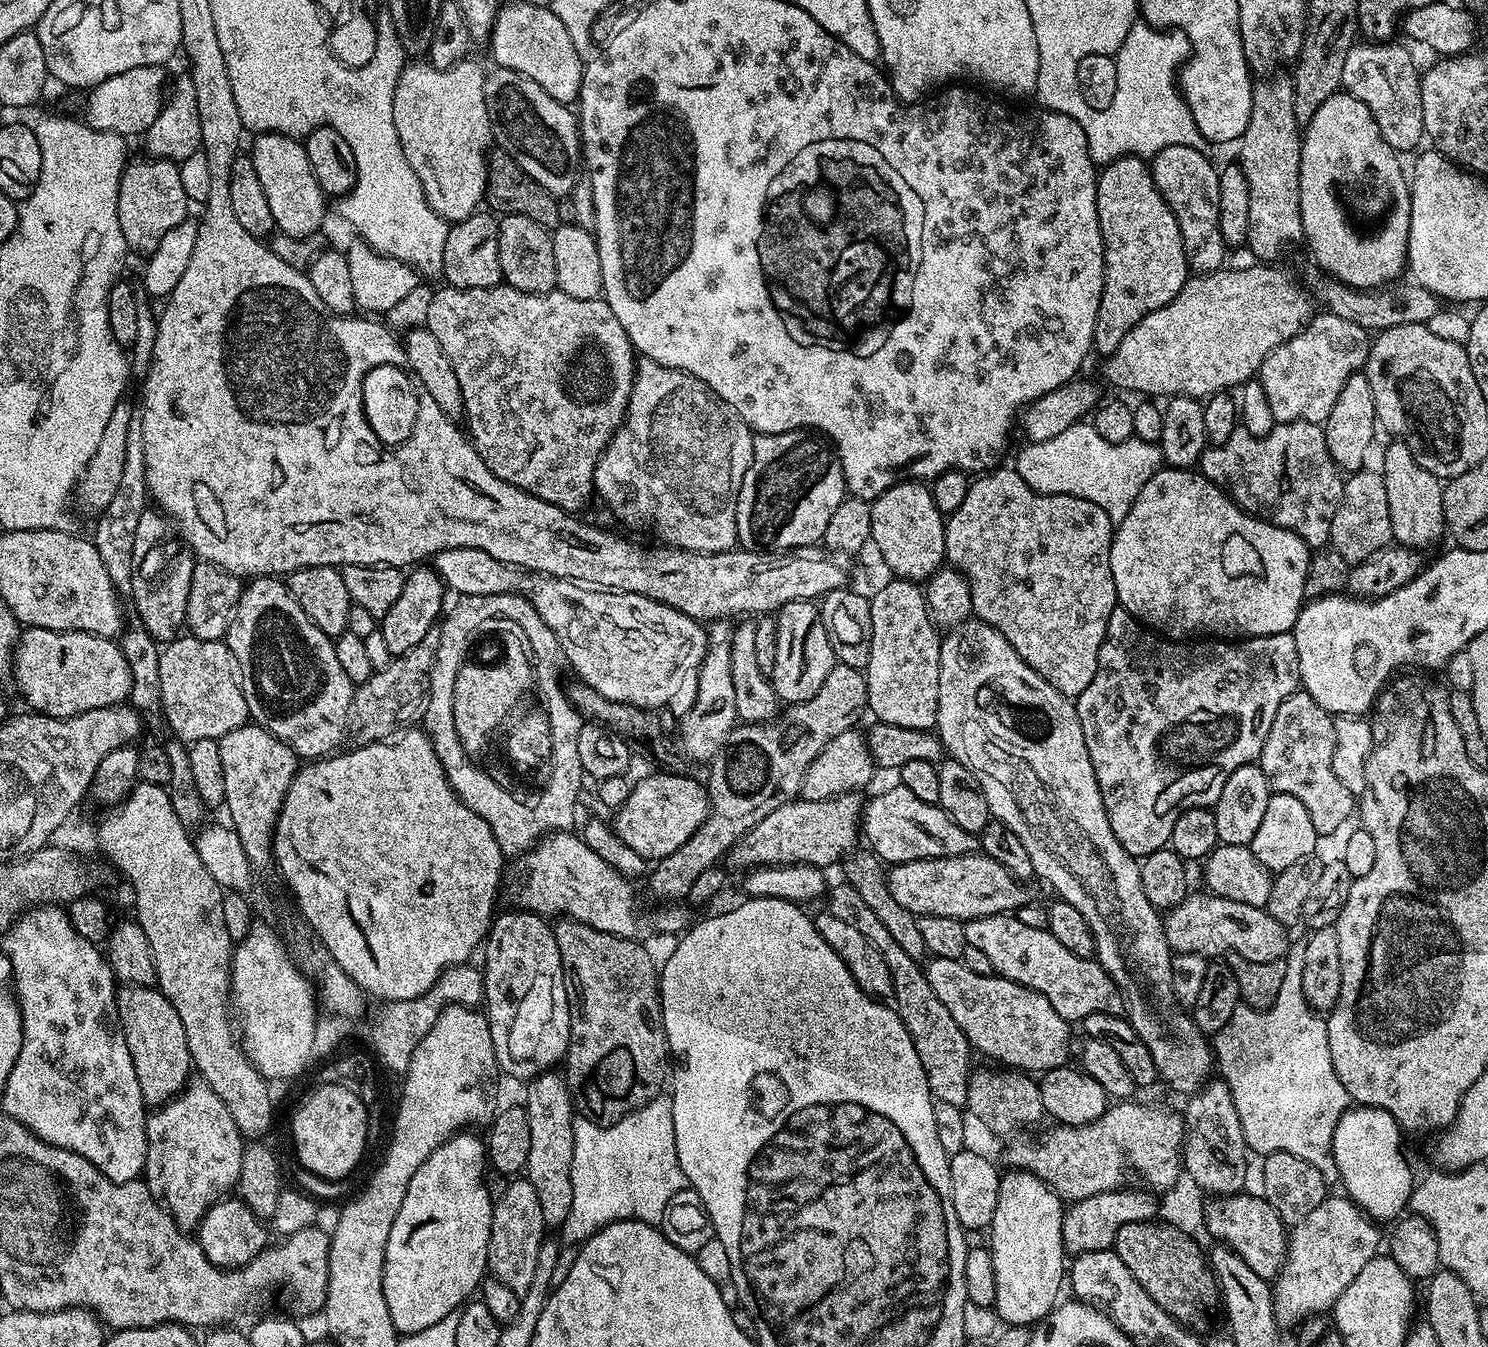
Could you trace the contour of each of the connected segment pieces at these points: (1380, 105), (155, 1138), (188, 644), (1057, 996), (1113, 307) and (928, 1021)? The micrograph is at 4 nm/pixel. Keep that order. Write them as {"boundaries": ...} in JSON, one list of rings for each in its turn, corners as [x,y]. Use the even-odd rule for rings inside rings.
{"boundaries":[[[[1357,42],[1346,63],[1342,65],[1342,88],[1358,102],[1362,102],[1374,114],[1382,138],[1398,154],[1415,153],[1425,139],[1422,118],[1422,90],[1420,89],[1421,69],[1416,69],[1412,56],[1397,42]]],[[[189,1082],[175,1098],[161,1104],[147,1117],[148,1153],[142,1179],[182,1229],[199,1229],[200,1219],[228,1192],[237,1187],[246,1147],[226,1102],[203,1082]]],[[[184,634],[165,643],[160,654],[160,673],[164,720],[175,739],[219,741],[230,730],[249,723],[246,694],[240,685],[236,659],[224,640],[203,640]]],[[[1014,914],[969,920],[964,929],[966,942],[986,954],[995,975],[1040,992],[1063,1020],[1082,1022],[1090,1014],[1109,1012],[1118,1016],[1125,1011],[1126,1001],[1120,989],[1095,959],[1070,954],[1048,931],[1022,926]]],[[[1119,156],[1103,165],[1096,182],[1096,205],[1104,243],[1104,285],[1092,346],[1107,358],[1146,314],[1165,308],[1179,294],[1190,279],[1190,269],[1178,218],[1156,189],[1151,167],[1141,157]]],[[[847,882],[831,885],[827,893],[827,911],[834,918],[842,918],[849,926],[855,926],[886,958],[886,966],[890,968],[892,975],[892,994],[896,1013],[902,1018],[910,1038],[914,1042],[914,1050],[918,1050],[918,1058],[922,1061],[922,1070],[926,1070],[926,1082],[930,1086],[933,1097],[942,1102],[950,1102],[950,1106],[964,1108],[968,1102],[968,1078],[973,1071],[972,1056],[974,1049],[968,1043],[966,1034],[962,1034],[962,1026],[954,1022],[954,1017],[942,1002],[938,1002],[938,994],[930,990],[928,979],[924,977],[921,965],[898,942],[894,942],[893,936],[886,931],[886,926],[878,922],[877,916],[870,911],[870,906],[862,902],[858,890]]]]}

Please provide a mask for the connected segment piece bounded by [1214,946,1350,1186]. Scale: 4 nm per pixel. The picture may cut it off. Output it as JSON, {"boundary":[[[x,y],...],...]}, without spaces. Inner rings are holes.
{"boundary":[[[1292,946],[1288,949],[1288,955],[1284,960],[1284,981],[1282,990],[1278,990],[1278,998],[1268,1008],[1249,1008],[1241,1006],[1230,1014],[1230,1022],[1222,1026],[1222,1030],[1217,1032],[1214,1037],[1214,1064],[1218,1069],[1219,1075],[1228,1084],[1234,1104],[1238,1110],[1238,1118],[1242,1122],[1242,1134],[1246,1138],[1249,1149],[1253,1153],[1260,1152],[1261,1157],[1266,1157],[1271,1152],[1285,1152],[1286,1154],[1298,1154],[1306,1162],[1318,1166],[1322,1170],[1322,1178],[1329,1186],[1335,1185],[1340,1179],[1340,1171],[1336,1165],[1336,1159],[1332,1153],[1332,1143],[1334,1142],[1334,1128],[1338,1126],[1338,1120],[1342,1114],[1347,1112],[1350,1107],[1348,1091],[1342,1082],[1338,1082],[1338,1074],[1334,1074],[1334,1062],[1330,1062],[1330,1042],[1328,1041],[1327,1023],[1317,1013],[1312,1011],[1312,1007],[1306,1002],[1306,994],[1302,994],[1302,962],[1304,961],[1304,949],[1300,946]]]}

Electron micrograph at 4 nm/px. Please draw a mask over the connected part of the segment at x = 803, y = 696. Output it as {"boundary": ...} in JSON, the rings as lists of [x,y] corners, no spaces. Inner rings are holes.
{"boundary":[[[813,601],[786,602],[786,606],[775,613],[775,618],[778,654],[774,654],[774,670],[770,674],[772,689],[785,705],[801,704],[818,694],[822,682],[826,682],[826,674],[830,674],[838,661],[830,646],[820,609]]]}

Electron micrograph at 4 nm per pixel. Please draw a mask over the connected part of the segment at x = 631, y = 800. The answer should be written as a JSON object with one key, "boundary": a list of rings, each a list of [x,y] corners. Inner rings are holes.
{"boundary":[[[656,770],[653,776],[644,776],[633,783],[626,798],[615,813],[614,827],[618,838],[631,846],[649,862],[674,854],[702,826],[708,817],[708,790],[703,783],[688,776],[675,776],[672,770]]]}

